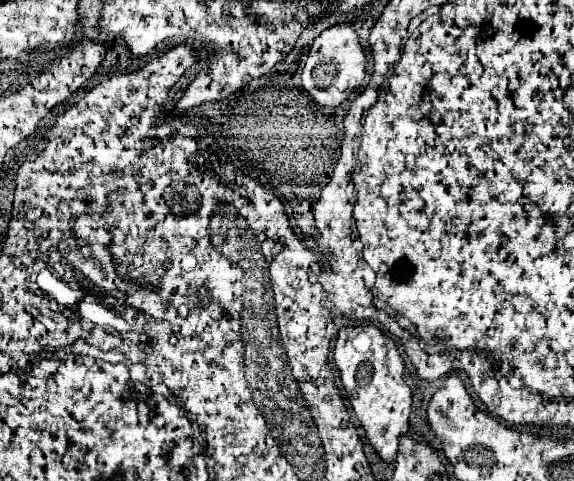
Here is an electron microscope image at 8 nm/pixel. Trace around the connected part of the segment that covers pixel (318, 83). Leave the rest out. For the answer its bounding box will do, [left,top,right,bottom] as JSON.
[302,25,366,107]

